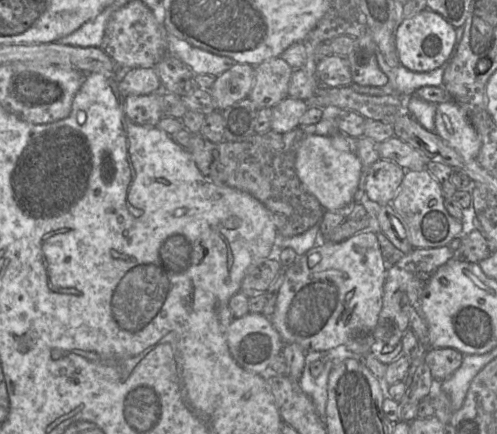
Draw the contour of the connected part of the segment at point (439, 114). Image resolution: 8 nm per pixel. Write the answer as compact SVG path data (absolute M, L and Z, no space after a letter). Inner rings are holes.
M453 100L435 106L434 132L464 159L476 159L481 140L463 109Z

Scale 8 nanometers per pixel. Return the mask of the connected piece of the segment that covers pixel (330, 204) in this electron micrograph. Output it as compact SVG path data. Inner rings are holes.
M304 135L297 149L295 170L303 186L317 198L325 211L342 212L347 219L348 208L353 204L353 195L361 175L361 162L356 155L336 149L331 136Z

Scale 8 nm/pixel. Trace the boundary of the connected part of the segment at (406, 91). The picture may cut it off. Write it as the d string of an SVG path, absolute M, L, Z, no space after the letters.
M457 27L455 29L456 33L456 40L454 42L452 51L448 57L448 59L445 61L443 65L438 67L437 69L430 71L430 72L413 72L408 69L406 69L404 66L399 65L397 67L390 67L382 57L381 53L379 52L378 48L376 49L376 57L377 57L377 62L379 65L379 68L383 71L383 73L387 76L388 78L388 85L389 87L393 90L395 94L390 94L390 95L400 95L400 96L410 96L411 94L414 94L415 90L424 87L424 86L435 86L435 87L440 87L442 86L442 76L443 73L449 64L449 62L454 58L459 43L461 41L461 38L463 36L463 27Z

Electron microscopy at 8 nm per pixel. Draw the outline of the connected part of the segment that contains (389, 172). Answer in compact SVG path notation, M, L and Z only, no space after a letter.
M379 158L370 167L365 196L376 207L391 204L403 181L405 170L391 160Z

